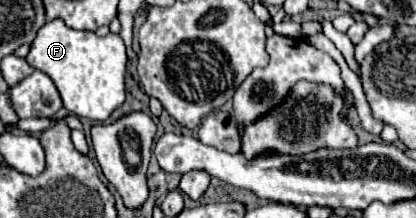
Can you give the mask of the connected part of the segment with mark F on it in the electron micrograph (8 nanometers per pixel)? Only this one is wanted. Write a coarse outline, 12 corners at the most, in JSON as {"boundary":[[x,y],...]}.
{"boundary":[[50,20],[26,60],[54,80],[64,108],[104,122],[126,100],[128,56]]}

